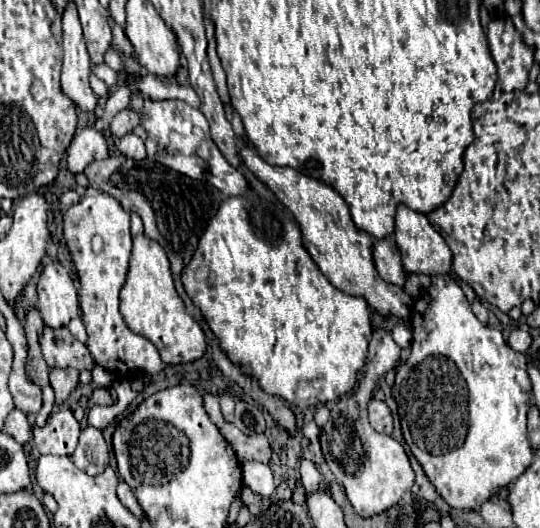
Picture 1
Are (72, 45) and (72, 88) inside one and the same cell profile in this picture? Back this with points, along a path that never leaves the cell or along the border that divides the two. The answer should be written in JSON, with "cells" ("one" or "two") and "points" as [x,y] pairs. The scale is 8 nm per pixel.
{"cells":"one","points":[[73,67]]}

